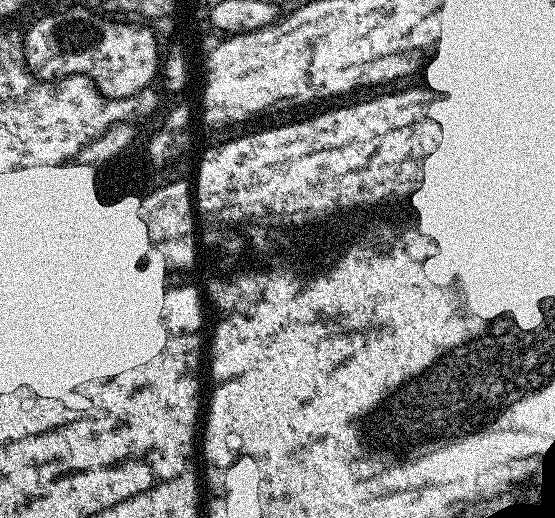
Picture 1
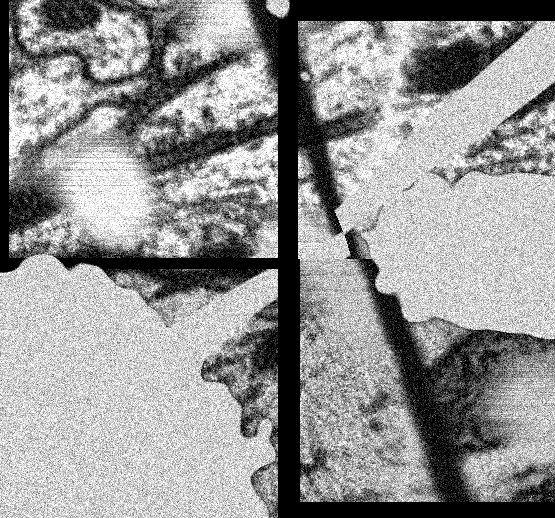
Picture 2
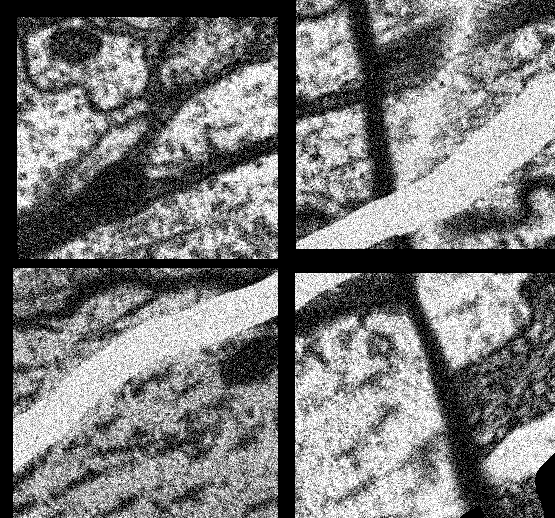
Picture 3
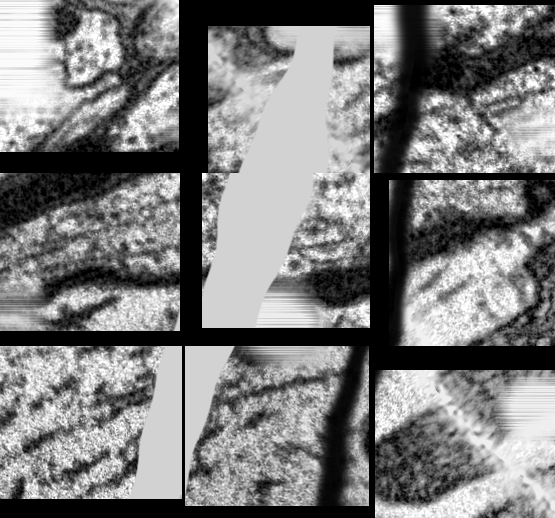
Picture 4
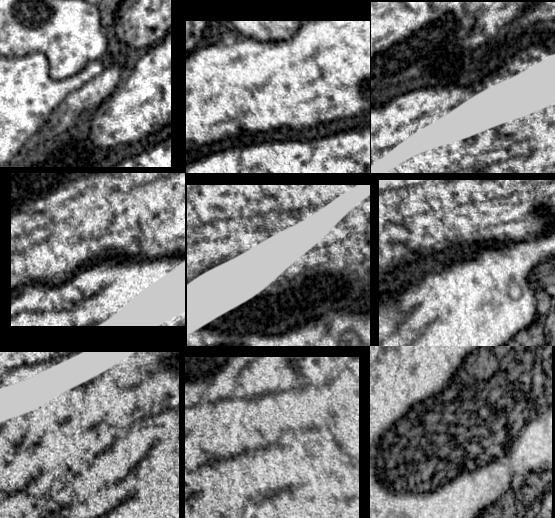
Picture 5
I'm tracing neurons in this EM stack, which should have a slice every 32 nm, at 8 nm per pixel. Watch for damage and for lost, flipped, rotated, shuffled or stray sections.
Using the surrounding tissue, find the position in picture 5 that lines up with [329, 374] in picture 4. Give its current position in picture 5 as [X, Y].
[265, 392]

